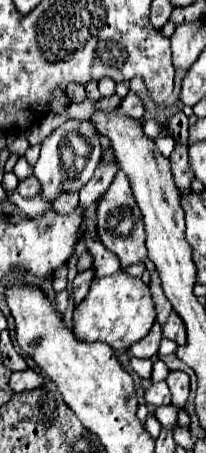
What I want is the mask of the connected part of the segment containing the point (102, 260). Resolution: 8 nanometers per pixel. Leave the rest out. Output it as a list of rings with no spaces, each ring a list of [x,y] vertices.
[[[87,230],[81,236],[87,252],[93,256],[93,270],[95,270],[95,278],[103,278],[109,274],[115,274],[119,270],[119,260],[115,258],[113,252],[105,250],[105,246],[101,242],[97,242]]]

